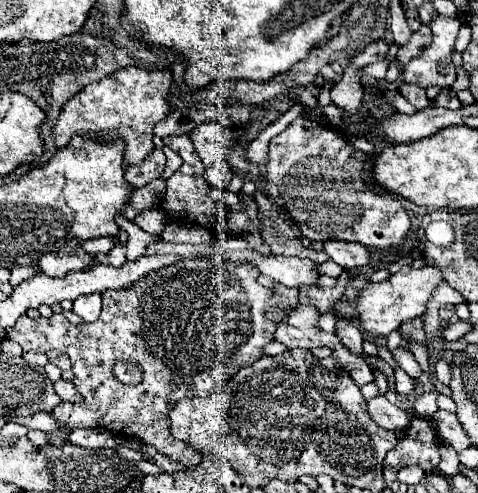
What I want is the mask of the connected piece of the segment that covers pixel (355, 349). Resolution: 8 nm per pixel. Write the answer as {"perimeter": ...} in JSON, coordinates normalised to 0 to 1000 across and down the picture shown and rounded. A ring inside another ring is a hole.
{"perimeter":[[[703,653],[703,682],[715,690],[715,698],[745,722],[762,726],[762,710],[757,710],[757,677],[753,669],[736,657],[736,653]]]}

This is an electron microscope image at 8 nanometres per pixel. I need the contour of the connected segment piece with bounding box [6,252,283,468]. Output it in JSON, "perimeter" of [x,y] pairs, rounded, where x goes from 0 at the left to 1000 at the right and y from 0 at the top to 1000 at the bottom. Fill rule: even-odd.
{"perimeter":[[[448,511],[444,519],[431,519],[431,523],[402,523],[402,527],[372,527],[368,535],[356,535],[351,544],[335,544],[335,548],[326,548],[326,552],[310,552],[310,560],[297,560],[285,576],[276,576],[276,584],[255,584],[255,588],[226,588],[226,592],[213,592],[213,633],[209,633],[209,645],[201,649],[201,653],[176,653],[176,657],[163,657],[163,661],[155,661],[155,657],[146,657],[134,641],[126,641],[126,637],[113,637],[113,641],[105,641],[105,645],[59,645],[54,637],[50,641],[42,641],[42,649],[25,661],[25,665],[17,665],[13,669],[13,682],[21,686],[21,690],[29,690],[29,694],[38,694],[42,702],[46,702],[46,710],[50,714],[88,714],[88,718],[96,718],[100,710],[126,710],[126,714],[134,714],[134,718],[142,718],[146,722],[146,730],[151,730],[151,755],[155,755],[155,779],[159,779],[159,787],[163,787],[163,795],[176,803],[176,815],[172,819],[121,819],[117,828],[113,828],[113,848],[121,852],[121,860],[126,860],[126,868],[117,872],[117,876],[100,876],[100,905],[134,905],[138,897],[142,897],[142,884],[146,884],[146,876],[155,872],[155,868],[192,868],[192,864],[213,864],[213,868],[226,868],[226,872],[234,872],[234,876],[247,876],[247,880],[264,880],[264,884],[272,884],[272,888],[289,888],[293,897],[301,897],[301,901],[310,901],[310,905],[322,905],[335,921],[347,921],[347,925],[356,925],[360,933],[368,933],[368,937],[381,937],[385,945],[393,945],[393,949],[410,949],[414,941],[418,941],[418,933],[423,933],[423,925],[418,921],[410,921],[410,913],[402,909],[402,905],[393,905],[393,901],[381,901],[381,897],[372,897],[368,888],[360,888],[360,880],[356,880],[356,852],[351,852],[351,832],[372,815],[372,811],[381,811],[381,807],[402,807],[402,803],[435,803],[435,799],[444,799],[444,795],[460,795],[464,791],[464,783],[502,751],[502,746],[510,746],[510,742],[519,742],[519,738],[527,738],[531,730],[540,730],[552,714],[548,714],[548,702],[552,698],[561,698],[561,694],[569,694],[569,677],[573,677],[573,669],[577,669],[577,657],[573,653],[561,653],[556,645],[552,645],[552,637],[561,633],[561,629],[569,629],[577,617],[590,615],[590,604],[586,600],[577,600],[577,592],[569,586],[548,584],[540,572],[536,572],[536,564],[540,564],[540,544],[531,544],[527,535],[498,535],[494,544],[510,544],[515,552],[456,552],[456,540],[469,540],[473,535],[473,527],[460,519],[460,511]],[[243,734],[255,734],[255,738],[280,738],[280,742],[289,742],[293,746],[293,759],[297,759],[297,771],[289,775],[289,783],[264,783],[259,775],[251,775],[243,763],[238,763],[238,738]]]}

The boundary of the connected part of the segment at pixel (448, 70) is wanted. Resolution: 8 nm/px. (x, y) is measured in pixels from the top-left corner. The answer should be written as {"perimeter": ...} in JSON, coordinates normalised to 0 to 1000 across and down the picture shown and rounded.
{"perimeter":[[[912,28],[904,41],[904,89],[870,118],[862,118],[845,138],[845,166],[883,178],[921,174],[941,178],[954,162],[954,138],[946,130],[950,85],[958,73],[962,45],[950,32]]]}

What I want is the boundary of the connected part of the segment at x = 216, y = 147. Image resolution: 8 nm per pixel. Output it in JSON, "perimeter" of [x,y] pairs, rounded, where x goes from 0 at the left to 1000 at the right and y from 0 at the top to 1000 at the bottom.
{"perimeter":[[[435,247],[406,260],[397,272],[406,284],[406,300],[418,316],[418,325],[431,337],[431,365],[435,373],[477,385],[477,373],[485,365],[485,341],[477,333],[477,300],[494,292],[494,284],[515,264],[490,264],[469,260],[460,247]]]}

